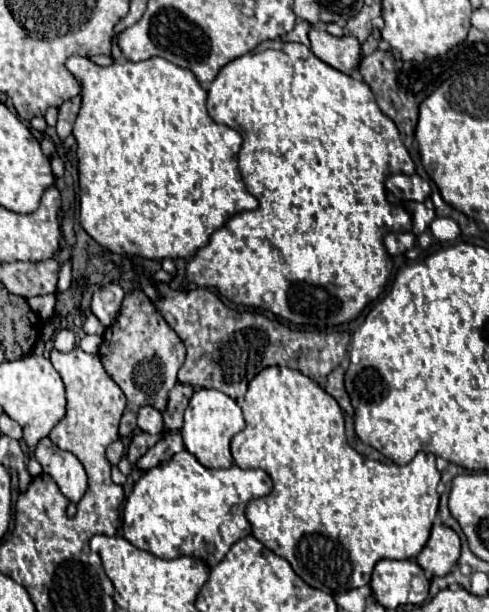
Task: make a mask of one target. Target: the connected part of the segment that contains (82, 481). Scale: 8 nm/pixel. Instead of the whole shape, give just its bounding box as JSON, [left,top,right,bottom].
[35,437,87,517]

